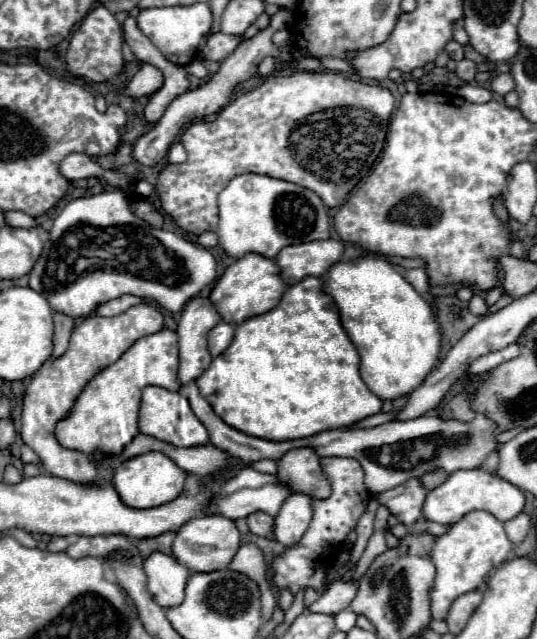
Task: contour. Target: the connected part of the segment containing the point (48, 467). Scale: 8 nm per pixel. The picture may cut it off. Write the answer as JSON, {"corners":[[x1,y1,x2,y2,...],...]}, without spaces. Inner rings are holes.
{"corners":[[139,303,115,317,89,315,73,329,67,351,61,357,47,359,33,373,31,383,27,385,25,397,23,397,21,439,39,455,45,471,75,483,97,481,97,465,85,453,61,447,55,437,55,425,65,417,69,417,79,393,99,371,113,365,137,339,145,335,153,335,161,329,163,329,163,315,151,303]]}

